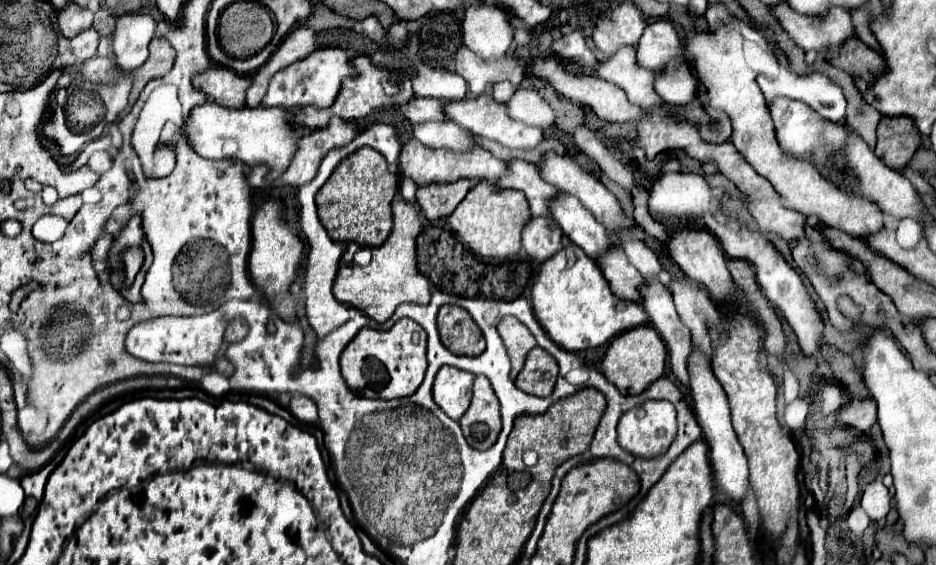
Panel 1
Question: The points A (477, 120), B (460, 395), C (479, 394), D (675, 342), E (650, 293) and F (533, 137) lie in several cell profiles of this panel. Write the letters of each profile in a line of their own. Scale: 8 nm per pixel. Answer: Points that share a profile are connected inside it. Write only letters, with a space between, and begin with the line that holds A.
A F
B
C
D E

